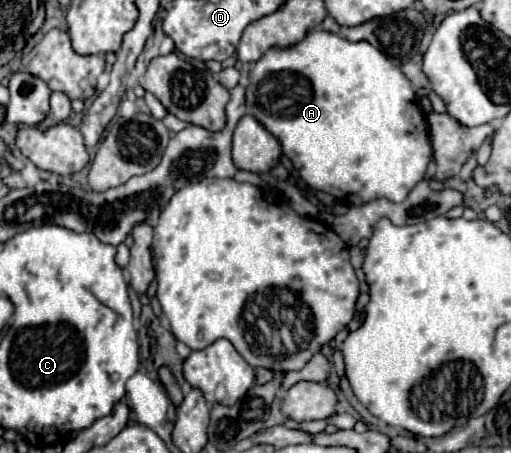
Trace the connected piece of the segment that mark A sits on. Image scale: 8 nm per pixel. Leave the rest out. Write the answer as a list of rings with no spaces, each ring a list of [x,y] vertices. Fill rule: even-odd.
[[[310,31],[300,43],[288,49],[270,49],[258,63],[254,63],[254,69],[250,71],[250,83],[246,87],[246,103],[248,103],[248,113],[254,115],[272,135],[278,137],[284,155],[292,161],[294,169],[300,173],[300,177],[316,191],[324,191],[334,195],[336,199],[344,199],[354,205],[368,203],[372,199],[386,197],[394,203],[404,201],[404,197],[410,193],[410,189],[424,179],[426,167],[432,159],[432,147],[428,139],[428,125],[426,119],[416,103],[416,93],[412,89],[412,83],[406,79],[406,75],[400,71],[400,67],[392,65],[376,47],[372,47],[366,41],[352,43],[348,39],[342,39],[340,35],[328,33],[328,31]]]

